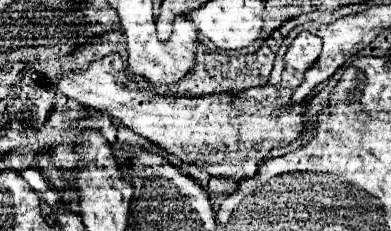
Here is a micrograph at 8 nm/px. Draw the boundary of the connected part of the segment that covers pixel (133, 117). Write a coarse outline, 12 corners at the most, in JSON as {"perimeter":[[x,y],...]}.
{"perimeter":[[300,32],[276,86],[158,98],[118,54],[58,90],[210,176],[242,182],[304,132],[292,92],[318,62]]}

